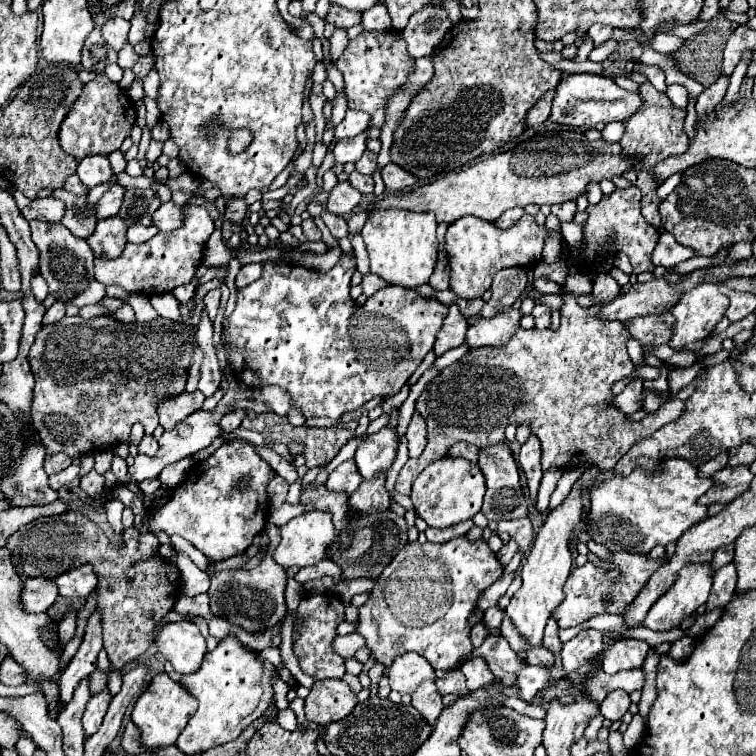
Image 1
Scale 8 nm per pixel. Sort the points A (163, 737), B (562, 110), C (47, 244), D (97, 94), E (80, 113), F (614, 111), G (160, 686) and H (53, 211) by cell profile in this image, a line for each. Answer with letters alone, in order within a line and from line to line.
A G
B F
C
D E
H

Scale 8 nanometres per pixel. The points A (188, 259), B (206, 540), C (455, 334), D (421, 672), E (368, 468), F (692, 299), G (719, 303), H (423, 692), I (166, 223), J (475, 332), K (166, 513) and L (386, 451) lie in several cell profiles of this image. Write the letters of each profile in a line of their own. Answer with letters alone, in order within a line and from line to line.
A
B K
C
D
E L
F G
H
I
J

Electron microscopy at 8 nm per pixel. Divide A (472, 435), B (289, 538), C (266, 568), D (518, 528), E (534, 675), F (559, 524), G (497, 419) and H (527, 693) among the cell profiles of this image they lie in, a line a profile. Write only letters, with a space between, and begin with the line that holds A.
A G
B
C
D
E H
F

